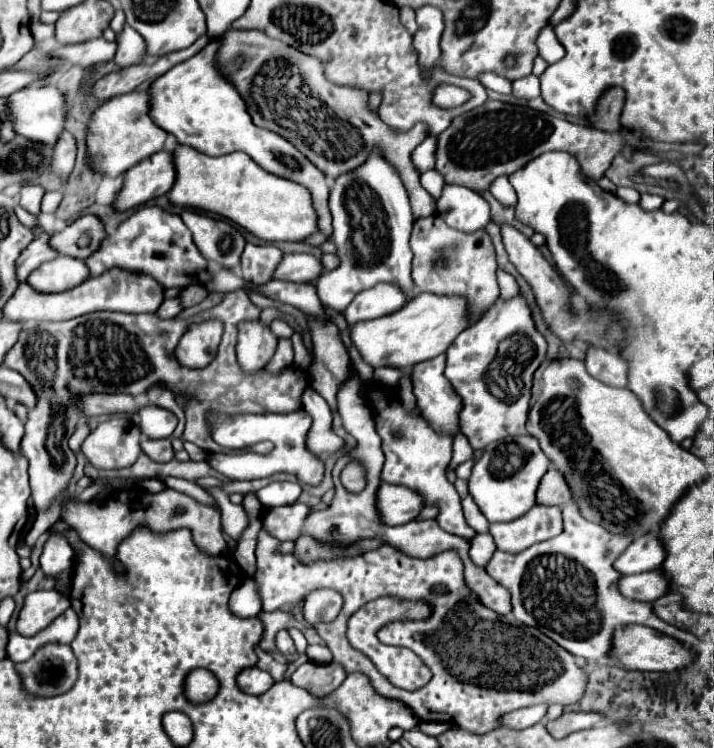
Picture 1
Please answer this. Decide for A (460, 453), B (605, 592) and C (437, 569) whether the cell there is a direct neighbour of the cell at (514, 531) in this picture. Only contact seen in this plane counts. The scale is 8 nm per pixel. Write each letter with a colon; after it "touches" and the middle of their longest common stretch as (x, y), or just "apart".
A: apart
B: touches (538, 541)
C: apart

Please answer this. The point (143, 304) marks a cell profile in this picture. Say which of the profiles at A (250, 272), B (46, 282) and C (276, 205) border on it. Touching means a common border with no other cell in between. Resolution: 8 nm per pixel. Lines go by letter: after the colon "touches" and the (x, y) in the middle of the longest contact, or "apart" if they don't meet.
A: apart
B: touches (54, 291)
C: apart

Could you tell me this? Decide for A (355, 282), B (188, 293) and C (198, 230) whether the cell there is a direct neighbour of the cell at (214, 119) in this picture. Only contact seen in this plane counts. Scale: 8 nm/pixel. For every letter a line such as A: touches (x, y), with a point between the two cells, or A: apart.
A: touches (330, 213)
B: apart
C: apart

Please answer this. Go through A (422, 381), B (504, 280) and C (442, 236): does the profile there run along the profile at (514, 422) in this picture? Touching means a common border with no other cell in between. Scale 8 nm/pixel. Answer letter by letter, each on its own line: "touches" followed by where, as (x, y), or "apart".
A: touches (454, 390)
B: touches (511, 296)
C: touches (485, 311)

